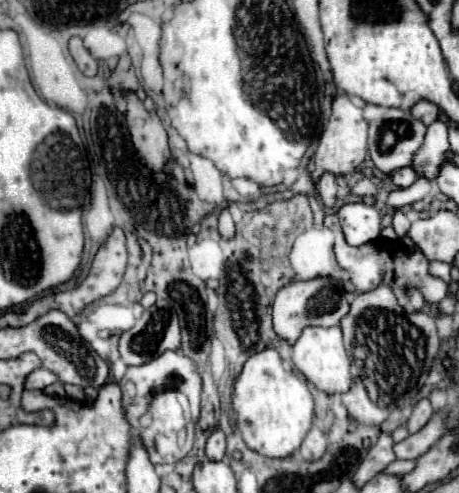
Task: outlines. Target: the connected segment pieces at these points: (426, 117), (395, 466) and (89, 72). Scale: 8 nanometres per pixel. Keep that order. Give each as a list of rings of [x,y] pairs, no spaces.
[[[419,101],[419,103],[415,103],[411,107],[411,115],[415,119],[423,121],[425,125],[431,125],[433,121],[437,121],[441,117],[441,109],[435,103],[431,103],[431,101]]]
[[[399,459],[399,461],[393,461],[385,471],[393,473],[393,475],[407,475],[413,469],[415,469],[415,461],[403,461],[403,459]]]
[[[71,37],[71,39],[69,39],[69,51],[71,51],[77,67],[79,67],[87,77],[97,75],[97,61],[95,61],[95,59],[91,57],[91,53],[85,49],[81,37]]]

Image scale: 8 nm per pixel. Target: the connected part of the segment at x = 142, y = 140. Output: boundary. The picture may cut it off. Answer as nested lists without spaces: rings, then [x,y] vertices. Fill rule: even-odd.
[[[125,91],[123,99],[127,101],[127,129],[131,135],[131,143],[137,151],[139,161],[159,173],[167,159],[171,159],[171,151],[167,145],[167,133],[155,111],[145,111],[143,101],[133,93]]]

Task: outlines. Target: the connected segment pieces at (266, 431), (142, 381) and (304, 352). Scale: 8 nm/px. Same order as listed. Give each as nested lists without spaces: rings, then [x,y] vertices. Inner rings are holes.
[[[275,349],[249,357],[243,373],[235,381],[233,409],[237,411],[237,427],[243,441],[249,449],[265,457],[293,455],[313,423],[313,397],[307,389],[307,381],[293,371],[287,371]]]
[[[165,351],[143,365],[129,367],[119,381],[123,405],[127,405],[127,421],[141,437],[153,465],[181,461],[193,445],[195,425],[199,421],[201,375],[197,365],[181,351]]]
[[[341,323],[337,327],[305,327],[293,345],[293,363],[311,385],[325,393],[345,393],[353,385],[351,357],[345,349]]]

